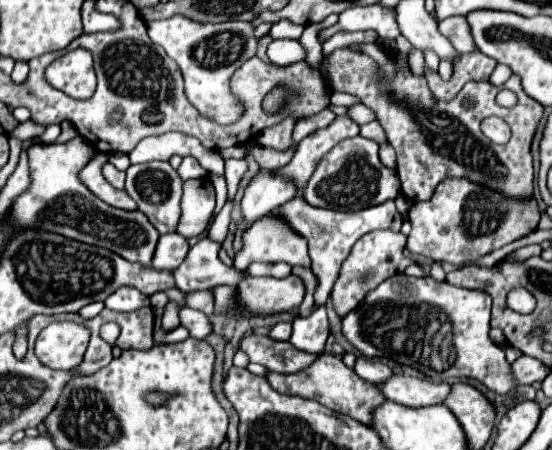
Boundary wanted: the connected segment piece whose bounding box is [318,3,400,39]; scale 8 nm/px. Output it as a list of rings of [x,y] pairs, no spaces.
[[[374,3],[366,7],[350,7],[340,13],[340,19],[336,25],[324,29],[318,37],[332,37],[338,31],[366,31],[374,29],[384,39],[396,39],[400,35],[398,23],[396,23],[396,9]]]

